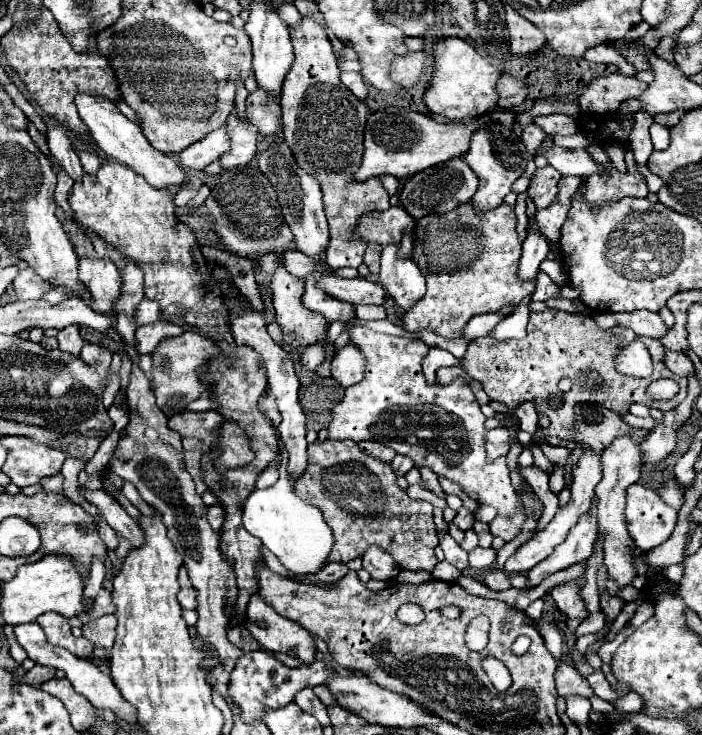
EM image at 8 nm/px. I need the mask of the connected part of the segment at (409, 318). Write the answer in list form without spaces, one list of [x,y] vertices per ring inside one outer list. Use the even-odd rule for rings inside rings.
[[[464,203],[444,217],[420,219],[414,233],[412,261],[420,267],[428,285],[426,297],[404,313],[404,329],[412,333],[432,329],[444,339],[458,339],[474,315],[494,313],[502,305],[518,305],[536,287],[534,281],[518,279],[516,215],[506,203],[480,215],[472,209],[472,203]]]

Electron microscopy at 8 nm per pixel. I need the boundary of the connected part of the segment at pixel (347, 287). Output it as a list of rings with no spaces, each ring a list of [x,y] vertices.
[[[322,277],[318,285],[332,297],[354,305],[384,305],[386,301],[386,291],[366,277],[354,277],[354,279]]]

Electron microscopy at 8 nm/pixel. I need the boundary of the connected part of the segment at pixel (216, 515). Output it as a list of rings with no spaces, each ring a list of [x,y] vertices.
[[[219,504],[207,506],[207,519],[214,531],[219,531],[225,518],[225,513]]]

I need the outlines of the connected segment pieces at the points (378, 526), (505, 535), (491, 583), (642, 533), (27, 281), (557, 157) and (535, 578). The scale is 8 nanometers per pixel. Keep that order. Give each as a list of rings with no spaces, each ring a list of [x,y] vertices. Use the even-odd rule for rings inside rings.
[[[328,439],[308,445],[308,469],[296,481],[296,493],[300,499],[318,507],[324,515],[324,521],[334,531],[336,543],[328,561],[348,563],[356,557],[362,557],[370,545],[378,545],[386,553],[392,553],[392,559],[400,565],[400,569],[432,571],[438,563],[434,555],[434,547],[438,545],[432,521],[434,507],[426,501],[412,501],[396,485],[396,475],[392,473],[390,465],[372,465],[364,459],[366,455],[356,441]],[[342,461],[352,463],[346,465]],[[334,483],[340,483],[344,493],[340,493],[338,485],[334,487]],[[340,511],[348,519],[340,521]]]
[[[520,507],[520,511],[518,511],[516,517],[510,517],[510,519],[496,517],[496,519],[490,523],[490,533],[492,533],[494,537],[500,537],[500,539],[504,539],[504,541],[510,541],[510,539],[514,539],[514,537],[520,533],[524,521],[526,521],[526,513],[524,513],[524,507]]]
[[[502,569],[490,571],[490,573],[484,577],[484,585],[486,585],[486,587],[490,587],[492,591],[502,591],[502,589],[512,587],[512,585],[510,585],[510,581],[508,581],[508,575],[506,575]]]
[[[634,483],[628,487],[626,521],[632,539],[640,549],[658,547],[674,531],[678,513],[666,505],[654,491]]]
[[[24,269],[24,271],[18,271],[14,279],[14,289],[20,301],[28,301],[28,299],[40,299],[52,287],[46,285],[46,281],[40,281],[40,277],[32,273],[32,269]]]
[[[554,145],[548,151],[540,151],[540,153],[544,153],[548,157],[548,163],[556,167],[562,175],[590,177],[596,173],[608,173],[608,169],[598,165],[586,149],[562,149]]]
[[[594,499],[592,509],[584,517],[580,517],[576,527],[570,529],[566,541],[554,549],[552,557],[540,561],[540,565],[536,565],[534,569],[528,571],[528,575],[526,575],[528,585],[524,589],[534,589],[552,573],[568,569],[576,563],[584,563],[592,555],[592,543],[596,541],[596,533],[598,533],[598,529],[596,529],[596,505],[598,505],[598,501]]]

